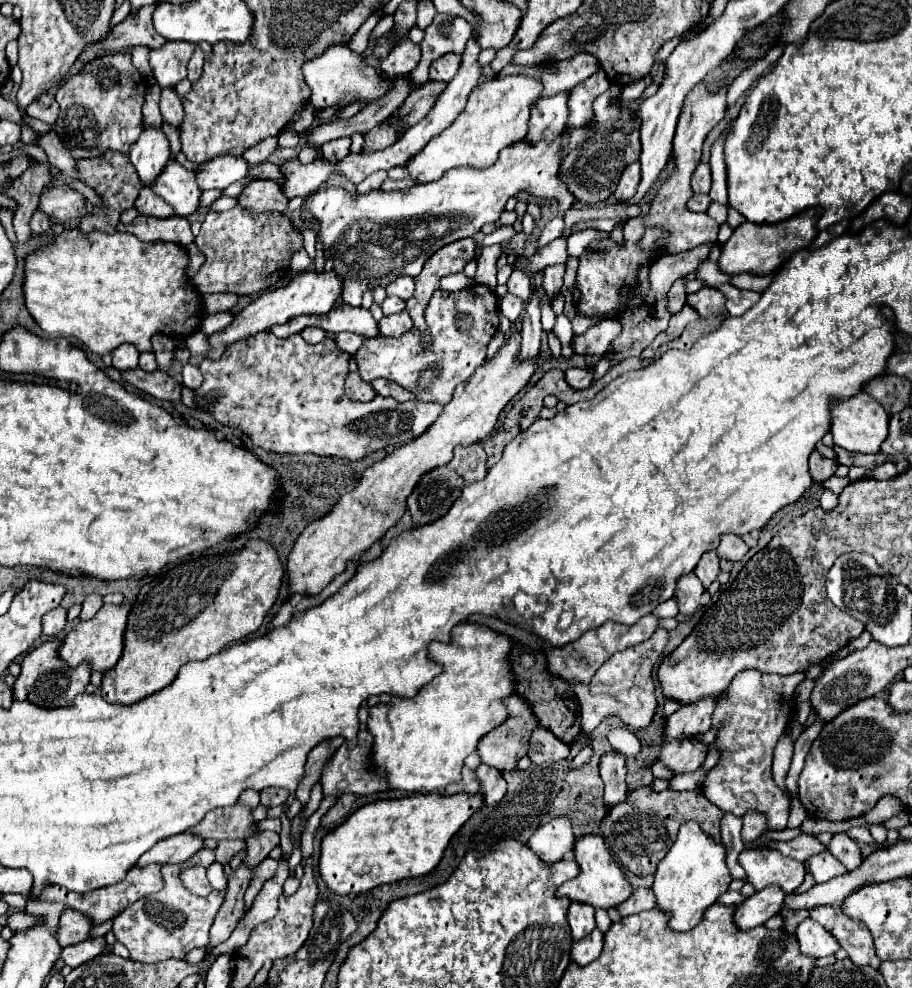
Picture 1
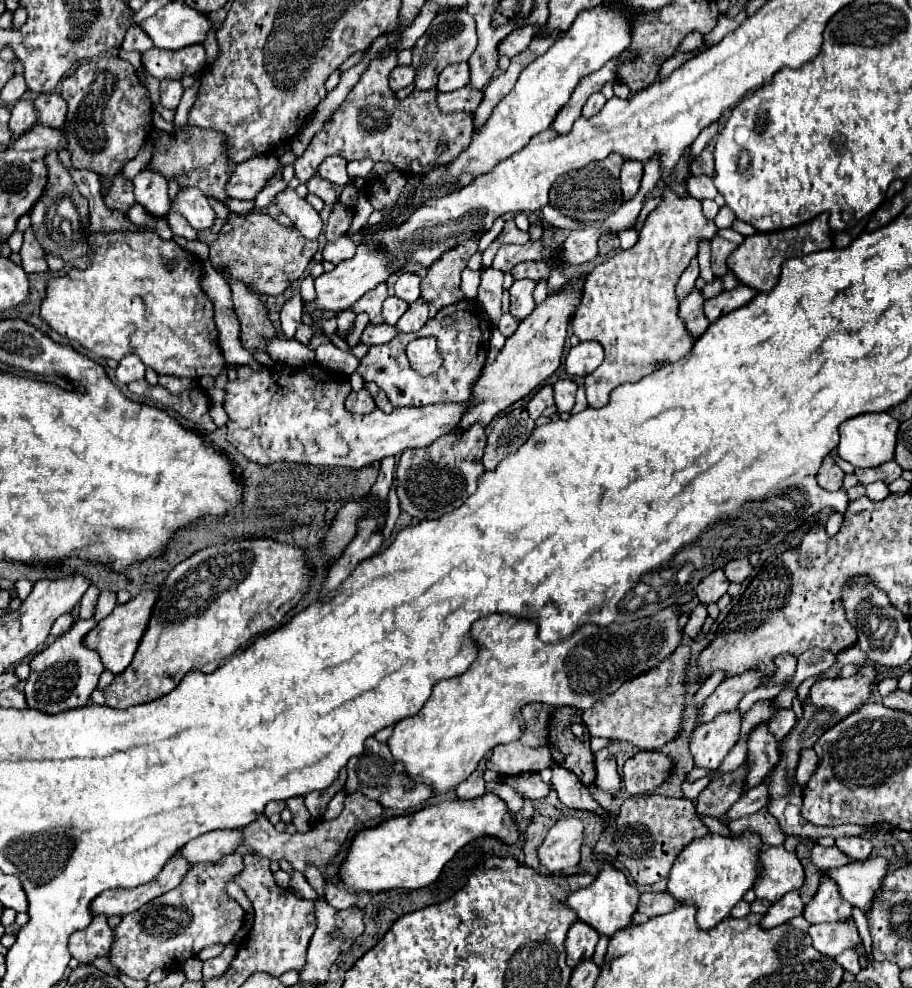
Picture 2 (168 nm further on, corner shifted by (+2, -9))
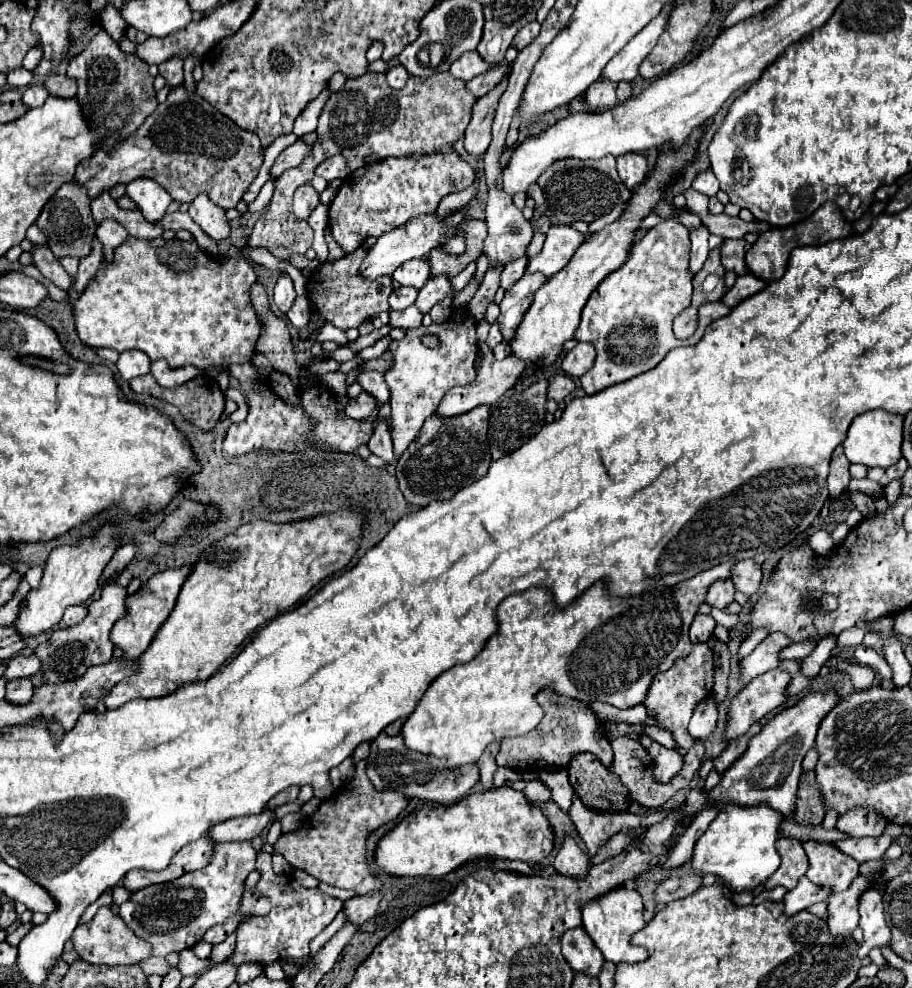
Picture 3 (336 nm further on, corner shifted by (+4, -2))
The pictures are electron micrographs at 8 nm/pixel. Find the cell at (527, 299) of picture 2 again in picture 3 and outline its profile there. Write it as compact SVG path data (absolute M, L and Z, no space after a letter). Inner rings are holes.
M525 272L521 276L521 280L515 282L515 286L511 286L507 292L505 292L505 298L503 302L499 304L501 306L501 314L499 314L499 326L501 326L501 332L503 332L503 342L511 342L527 306L533 302L533 294L545 284L545 276L541 272Z

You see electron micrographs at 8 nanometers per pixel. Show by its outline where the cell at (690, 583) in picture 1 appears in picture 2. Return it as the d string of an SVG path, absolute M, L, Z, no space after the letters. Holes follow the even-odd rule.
M701 603L701 605L697 605L695 611L691 611L691 617L689 617L687 625L685 625L685 633L687 633L691 639L695 639L695 637L699 635L699 631L701 631L705 619L707 619L707 607Z

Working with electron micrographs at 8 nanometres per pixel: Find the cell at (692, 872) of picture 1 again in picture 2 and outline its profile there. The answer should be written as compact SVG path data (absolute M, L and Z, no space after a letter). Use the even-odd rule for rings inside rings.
M743 831L731 837L707 833L703 839L695 839L679 853L669 875L667 891L681 903L697 905L699 927L711 929L719 921L729 917L735 903L739 903L743 895L749 889L753 889L753 885L761 877L763 871L759 861L761 849L763 849L763 841L753 831Z

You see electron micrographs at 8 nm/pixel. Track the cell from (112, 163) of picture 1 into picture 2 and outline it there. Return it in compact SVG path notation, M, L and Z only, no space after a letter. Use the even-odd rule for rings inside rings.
M121 173L115 177L113 181L113 187L109 189L109 193L103 197L105 199L105 205L109 209L115 209L115 211L127 211L135 199L133 199L133 183L127 181Z

